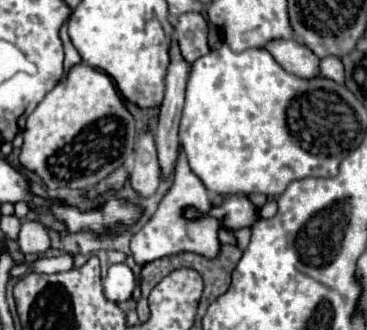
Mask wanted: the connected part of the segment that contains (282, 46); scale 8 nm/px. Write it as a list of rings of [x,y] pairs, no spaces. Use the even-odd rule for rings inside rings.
[[[271,39],[265,49],[273,55],[273,59],[289,73],[301,75],[305,79],[319,75],[319,59],[307,49],[301,47],[295,39]]]

